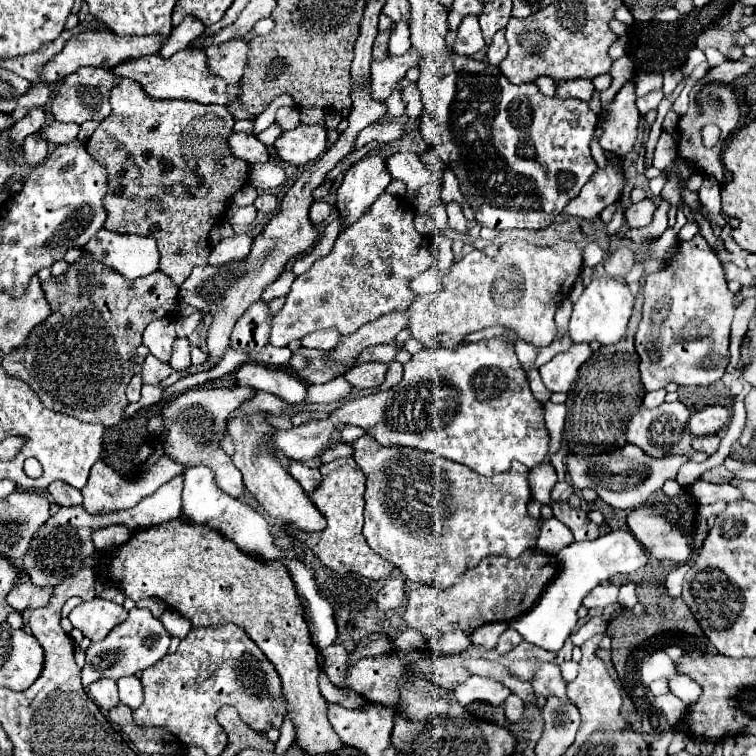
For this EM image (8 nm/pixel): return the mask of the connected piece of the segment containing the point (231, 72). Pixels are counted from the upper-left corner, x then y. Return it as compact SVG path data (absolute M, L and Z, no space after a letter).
M239 38L233 42L207 46L205 54L207 54L207 66L211 74L225 80L227 86L233 86L241 80L245 60L249 54L249 42Z

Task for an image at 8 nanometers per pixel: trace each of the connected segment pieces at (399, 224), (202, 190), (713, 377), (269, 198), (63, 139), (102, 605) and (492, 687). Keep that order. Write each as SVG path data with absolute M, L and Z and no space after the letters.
M383 192L361 220L357 220L353 226L345 228L339 234L329 256L317 260L305 274L295 278L283 310L273 316L269 344L287 346L295 338L301 340L305 334L327 328L335 328L339 334L353 334L357 328L375 318L407 310L411 302L417 298L417 294L409 290L411 280L423 274L435 260L431 248L423 244L423 236L415 230L413 218L415 218L415 208L409 200Z
M121 78L121 82L115 82L115 86L111 90L111 106L113 106L113 112L103 122L99 122L93 136L87 140L87 152L97 162L105 164L107 174L109 174L109 188L107 188L107 196L103 200L103 206L107 210L105 228L113 230L113 232L119 232L119 234L139 234L139 236L155 238L157 248L159 248L159 272L167 274L177 286L181 286L189 278L189 274L195 266L205 266L205 258L209 256L209 250L211 250L211 246L207 242L209 230L225 218L225 202L237 190L241 190L247 184L249 166L243 160L233 158L233 154L229 154L229 148L227 148L227 136L233 132L233 122L235 120L227 112L225 106L205 106L205 104L199 104L199 102L185 102L185 100L153 100L145 92L141 92L141 86L137 82L133 82L129 78Z
M697 234L691 242L681 242L675 260L661 272L647 276L643 296L645 306L635 334L635 350L641 358L639 372L645 390L659 390L669 382L681 386L711 386L713 382L721 380L729 364L729 326L733 320L735 304L733 294L727 290L719 256L715 254L715 250L711 250L707 240Z
M263 194L263 196L259 196L259 198L253 202L253 206L255 206L259 212L265 212L265 214L275 212L275 208L277 208L277 196L273 196L273 194Z
M51 122L49 126L45 126L45 130L39 132L41 138L45 138L47 142L53 144L69 144L73 140L77 140L79 134L79 124L65 124L65 122Z
M93 598L91 602L83 602L81 606L73 608L69 620L73 628L81 630L83 636L89 640L103 640L115 626L125 622L127 610L111 600Z
M469 678L457 686L453 686L455 698L461 706L467 706L469 702L493 702L499 706L511 692L501 686L501 682L491 682L489 678Z

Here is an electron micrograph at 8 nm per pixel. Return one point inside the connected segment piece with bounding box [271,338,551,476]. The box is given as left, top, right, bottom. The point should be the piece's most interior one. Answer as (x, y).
(473, 405)

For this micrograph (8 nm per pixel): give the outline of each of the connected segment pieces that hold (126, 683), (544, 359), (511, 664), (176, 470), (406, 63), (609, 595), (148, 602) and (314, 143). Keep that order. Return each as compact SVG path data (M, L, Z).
M125 676L117 680L119 686L119 700L129 706L129 708L137 708L143 702L143 686L141 680L137 676Z
M569 338L569 345L553 345L553 343L547 347L539 348L537 358L535 359L535 367L539 368L543 364L546 364L556 354L567 351L572 345L571 339Z
M567 640L563 644L563 648L559 652L547 652L543 648L537 648L533 644L527 644L527 642L521 642L515 650L511 650L509 654L501 656L497 654L495 650L493 652L487 652L485 648L479 648L483 652L483 656L487 660L493 660L493 662L499 662L503 666L507 666L513 674L517 674L517 678L521 680L531 680L535 676L535 670L537 670L537 664L539 662L553 662L553 664L561 664L565 660L571 660L571 650L573 650L573 642Z
M161 456L161 460L156 462L154 466L147 471L147 474L143 474L141 478L137 478L135 482L129 482L129 480L123 480L113 468L109 468L105 462L95 462L95 466L91 468L91 474L89 474L89 480L87 484L81 488L81 494L83 494L83 508L89 512L89 514L111 514L111 512L119 512L119 510L127 510L131 506L135 506L141 498L153 494L159 486L163 486L165 482L169 482L171 478L175 478L177 474L181 474L181 464L173 462L171 458L167 456Z
M409 50L405 56L389 56L385 62L371 64L371 98L385 102L407 68L417 66L417 52Z
M599 584L585 596L585 600L581 600L581 606L585 606L585 608L595 608L595 606L605 608L605 606L617 602L617 592L619 592L619 588L615 584L609 584L609 586Z
M145 598L145 600L139 600L137 606L139 606L139 608L147 608L155 618L159 618L159 616L165 612L165 608L167 608L159 598Z
M299 124L295 130L286 131L273 144L279 160L291 166L305 166L321 156L327 148L327 130L321 124Z

